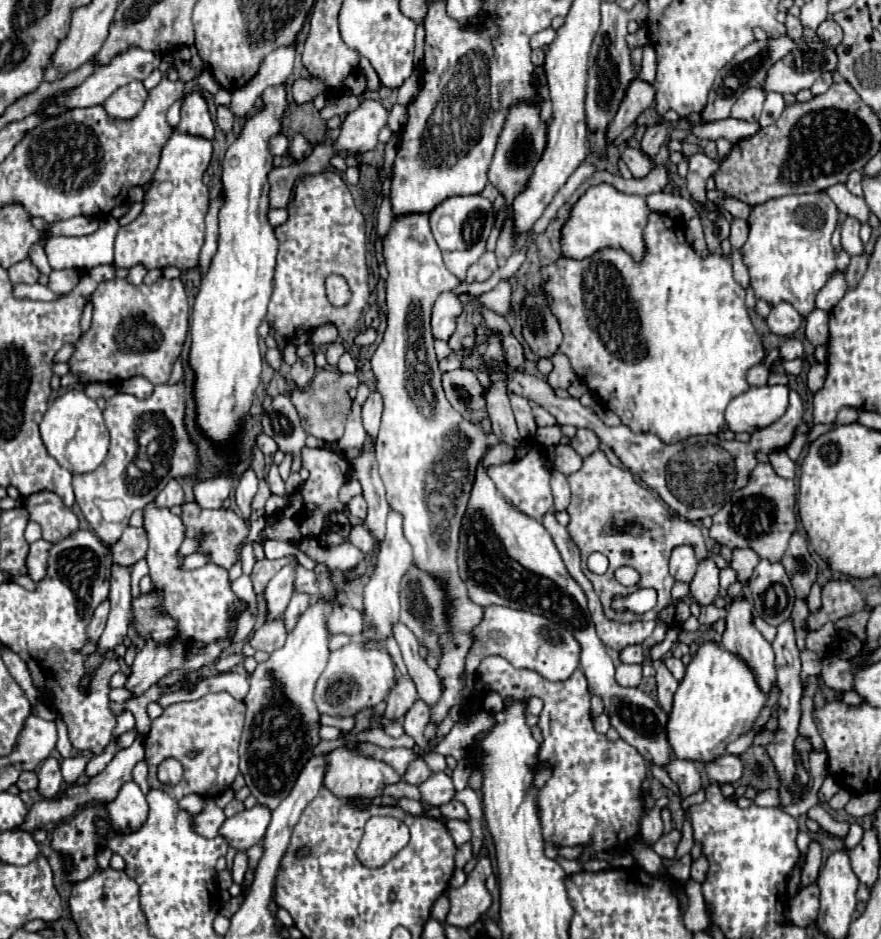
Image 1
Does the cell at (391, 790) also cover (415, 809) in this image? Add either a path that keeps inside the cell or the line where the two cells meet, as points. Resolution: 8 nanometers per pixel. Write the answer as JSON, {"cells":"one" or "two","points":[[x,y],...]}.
{"cells":"two","points":[[396,801],[404,797],[412,798],[413,800],[417,800],[417,802],[420,802],[425,811]]}

